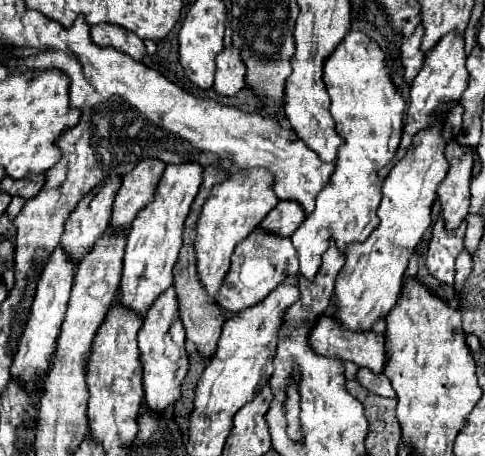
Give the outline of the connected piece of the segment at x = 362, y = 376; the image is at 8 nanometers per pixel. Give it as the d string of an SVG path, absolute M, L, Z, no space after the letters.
M358 368L356 372L356 380L358 384L362 384L366 390L378 394L378 396L388 396L388 398L396 398L396 392L390 384L390 380L384 374L376 374L370 372L368 368Z

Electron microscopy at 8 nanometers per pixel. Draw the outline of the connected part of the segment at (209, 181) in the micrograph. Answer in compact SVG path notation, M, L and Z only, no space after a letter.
M206 168L204 170L204 176L202 176L202 186L190 206L190 214L184 222L184 246L180 248L180 256L178 256L178 262L176 262L176 268L174 268L174 290L176 290L176 296L178 296L178 304L180 304L180 320L186 328L186 338L190 342L194 342L198 346L198 350L210 358L214 354L214 348L216 348L216 342L218 342L218 336L220 336L220 330L222 330L222 324L226 320L226 314L222 312L222 308L214 306L214 302L210 302L210 298L206 296L206 292L202 292L202 284L198 284L198 276L194 272L194 248L192 248L192 242L194 242L194 224L198 220L198 212L202 208L202 204L206 202L206 196L210 196L210 188L218 182L218 180L226 180L226 176L222 176L222 172L214 172L214 168Z

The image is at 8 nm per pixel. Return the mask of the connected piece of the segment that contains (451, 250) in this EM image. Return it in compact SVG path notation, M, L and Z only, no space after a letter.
M438 216L434 228L432 228L432 240L428 246L426 266L432 276L436 276L440 282L452 284L454 282L454 260L462 252L462 240L466 232L466 220L452 232L446 230L444 218Z

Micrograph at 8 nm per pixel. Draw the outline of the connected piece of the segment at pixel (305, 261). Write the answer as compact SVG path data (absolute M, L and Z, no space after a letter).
M350 30L344 40L338 44L334 54L324 62L324 84L330 96L330 114L336 122L336 132L344 140L344 144L338 148L338 156L334 160L334 174L330 176L328 184L320 190L316 196L316 208L306 220L300 224L300 228L290 236L294 248L298 250L300 258L300 274L306 278L314 278L314 274L320 268L320 256L328 248L328 240L336 240L338 248L344 252L346 244L350 242L362 242L366 240L372 230L378 226L376 208L382 198L382 180L378 180L378 170L388 166L398 150L400 136L402 136L402 120L404 120L404 98L396 92L386 66L384 66L384 54L378 48L376 42L372 42L366 34Z

